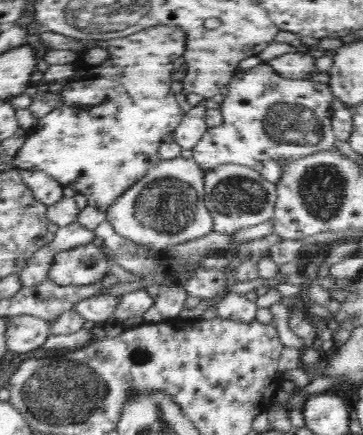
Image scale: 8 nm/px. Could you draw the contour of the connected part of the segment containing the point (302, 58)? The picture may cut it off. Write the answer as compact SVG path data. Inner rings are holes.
M306 51L286 53L267 62L281 77L292 80L310 79L316 70L315 58Z

